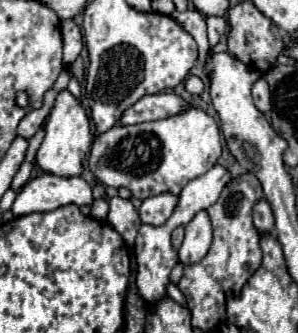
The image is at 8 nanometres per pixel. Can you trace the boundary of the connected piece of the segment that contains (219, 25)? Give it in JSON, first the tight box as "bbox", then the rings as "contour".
{"bbox":[206,16,227,53],"contour":[[[209,16],[206,17],[207,24],[207,34],[209,41],[209,53],[213,52],[213,48],[219,42],[221,36],[225,33],[227,28],[227,23],[222,17],[218,16]]]}

